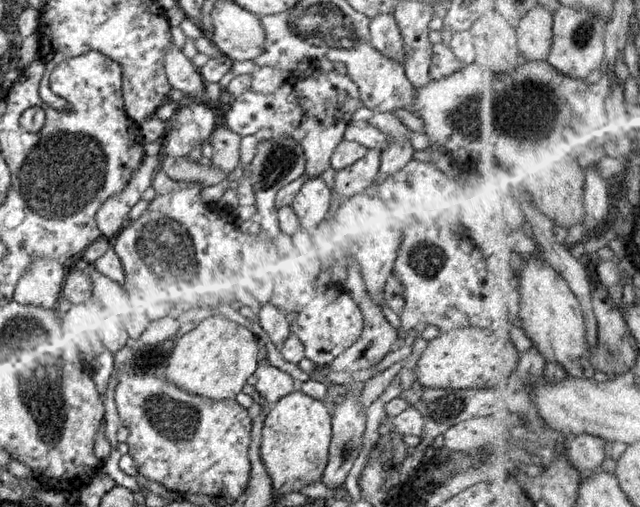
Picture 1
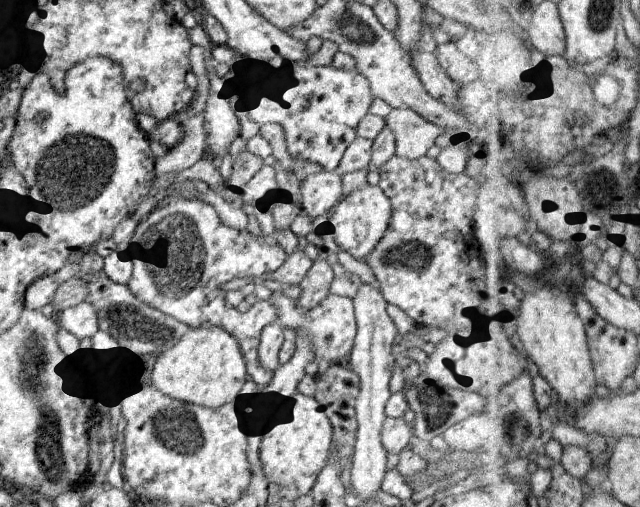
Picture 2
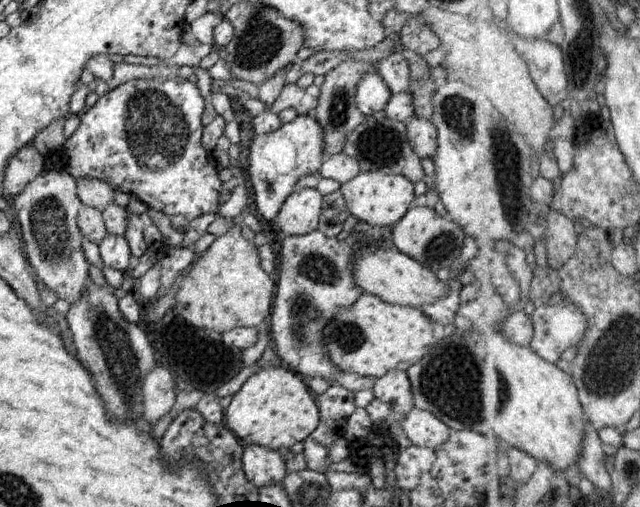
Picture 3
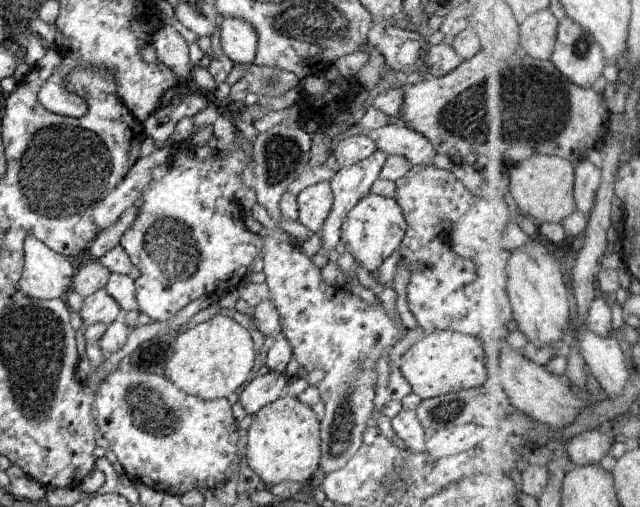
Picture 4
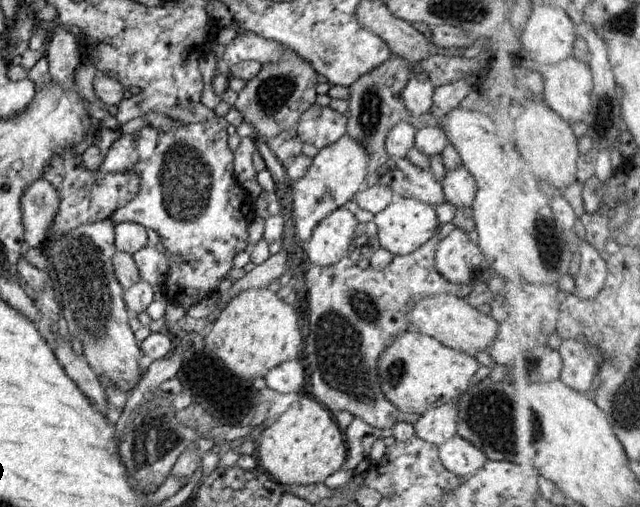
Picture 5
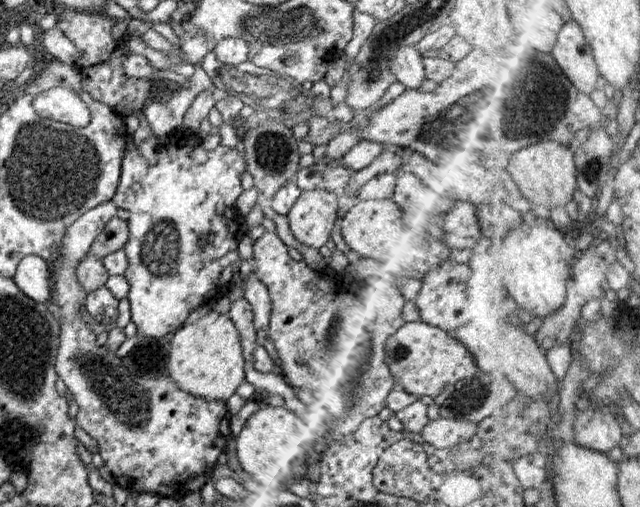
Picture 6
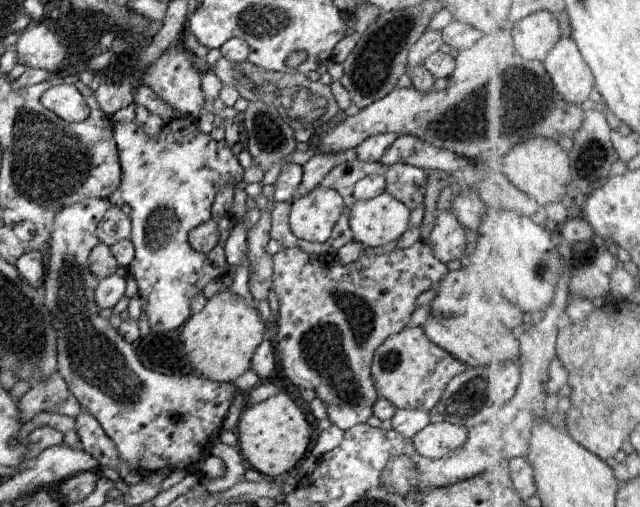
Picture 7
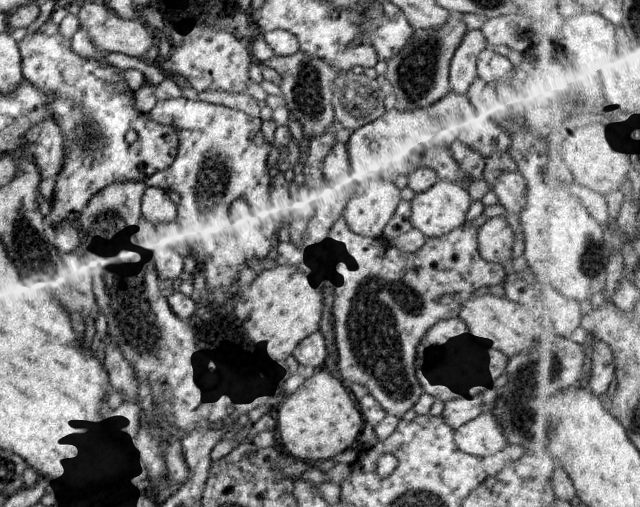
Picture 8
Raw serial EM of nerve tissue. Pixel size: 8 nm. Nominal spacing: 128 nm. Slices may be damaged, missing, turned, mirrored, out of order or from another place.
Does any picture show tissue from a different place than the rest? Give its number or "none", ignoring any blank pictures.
none

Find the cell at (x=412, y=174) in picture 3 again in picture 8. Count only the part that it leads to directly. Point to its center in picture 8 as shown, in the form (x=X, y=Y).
(x=440, y=161)

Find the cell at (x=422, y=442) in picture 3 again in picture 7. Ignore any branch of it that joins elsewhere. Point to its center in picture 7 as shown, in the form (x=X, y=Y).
(x=437, y=440)

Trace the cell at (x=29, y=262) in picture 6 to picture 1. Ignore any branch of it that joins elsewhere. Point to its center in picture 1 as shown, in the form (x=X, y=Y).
(x=40, y=286)

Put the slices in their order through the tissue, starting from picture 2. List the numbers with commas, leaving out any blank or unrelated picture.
2, 1, 4, 6, 7, 8, 5, 3

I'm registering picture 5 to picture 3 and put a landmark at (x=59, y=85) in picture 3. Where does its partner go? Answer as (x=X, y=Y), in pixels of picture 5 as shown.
(x=85, y=125)

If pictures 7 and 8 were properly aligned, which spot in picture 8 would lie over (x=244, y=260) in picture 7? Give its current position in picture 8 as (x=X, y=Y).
(x=299, y=245)

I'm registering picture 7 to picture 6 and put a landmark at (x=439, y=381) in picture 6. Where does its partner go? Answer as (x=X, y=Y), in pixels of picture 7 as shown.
(x=435, y=387)

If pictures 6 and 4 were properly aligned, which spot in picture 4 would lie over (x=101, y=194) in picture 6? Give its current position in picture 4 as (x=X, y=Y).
(x=105, y=188)

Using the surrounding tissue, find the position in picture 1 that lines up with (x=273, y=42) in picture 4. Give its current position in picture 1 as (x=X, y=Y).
(x=266, y=45)

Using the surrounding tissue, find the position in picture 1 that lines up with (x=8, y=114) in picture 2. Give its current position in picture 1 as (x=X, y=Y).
(x=1, y=117)

